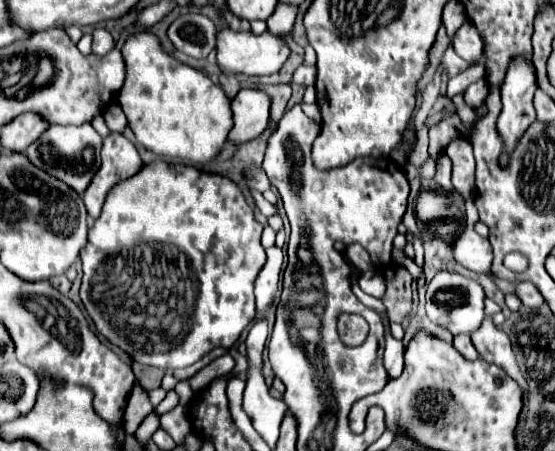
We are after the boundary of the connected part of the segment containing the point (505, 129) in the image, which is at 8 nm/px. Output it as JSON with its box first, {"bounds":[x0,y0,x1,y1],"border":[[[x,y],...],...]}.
{"bounds":[497,56,537,150],"border":[[[515,56],[507,68],[501,98],[503,110],[497,120],[497,128],[505,138],[507,148],[511,150],[521,134],[535,122],[535,108],[533,108],[533,94],[537,90],[537,76],[533,62],[525,56]]]}

